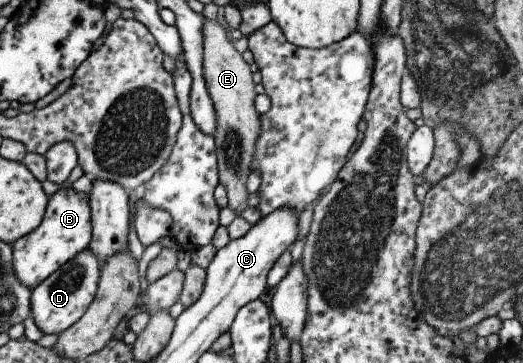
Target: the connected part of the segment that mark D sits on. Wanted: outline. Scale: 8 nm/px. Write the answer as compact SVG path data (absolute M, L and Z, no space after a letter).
M88 248L74 255L64 265L61 265L54 273L40 281L34 289L29 292L29 314L34 325L43 334L58 335L72 323L78 321L80 316L88 309L96 293L100 263Z

